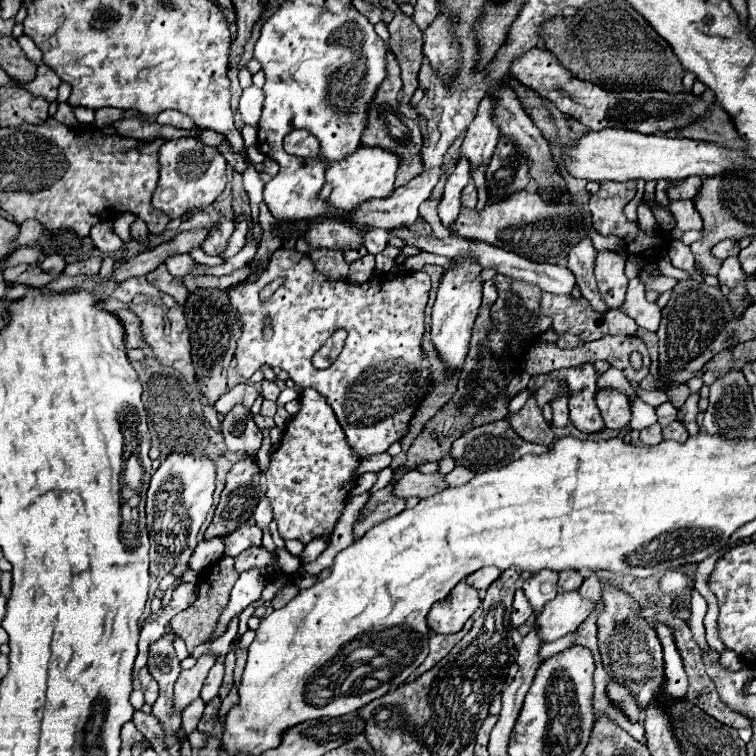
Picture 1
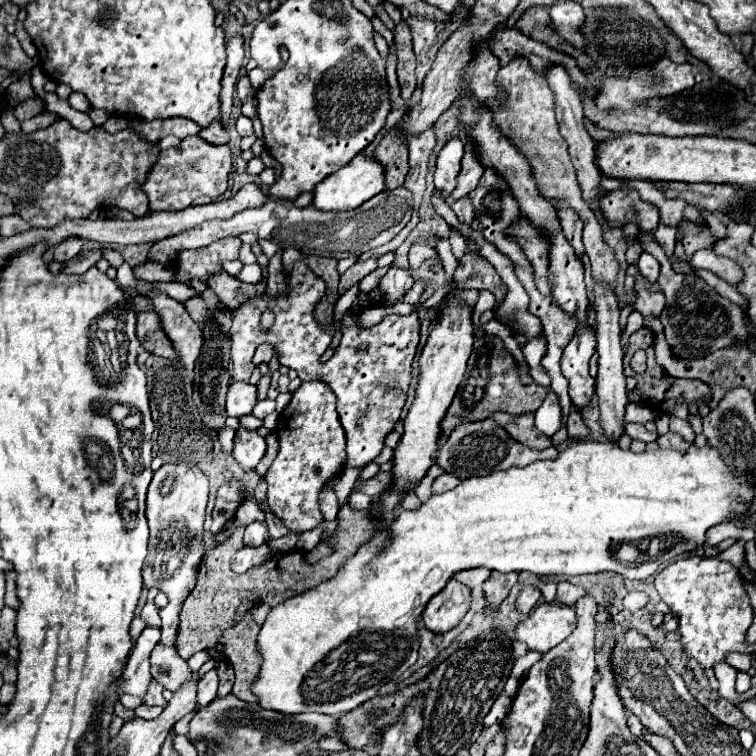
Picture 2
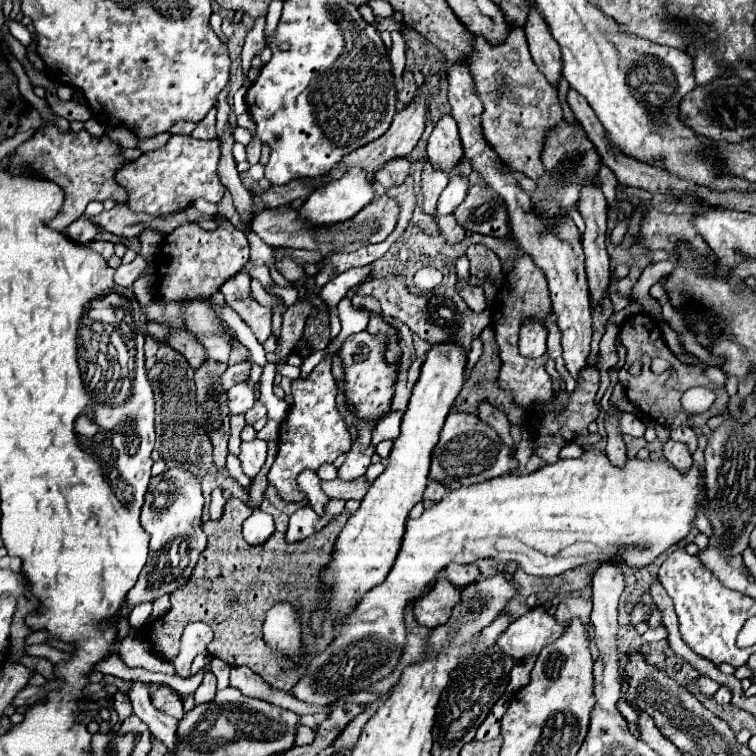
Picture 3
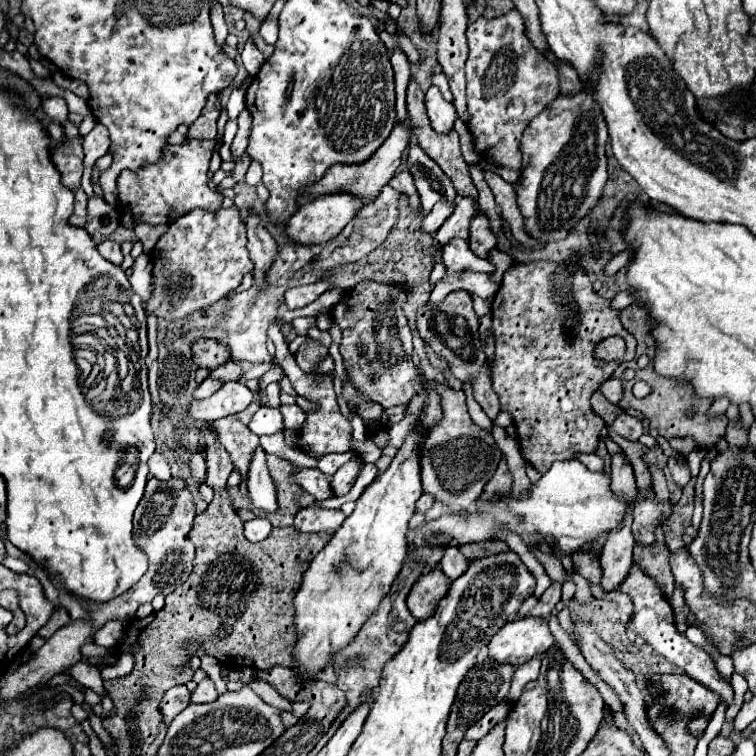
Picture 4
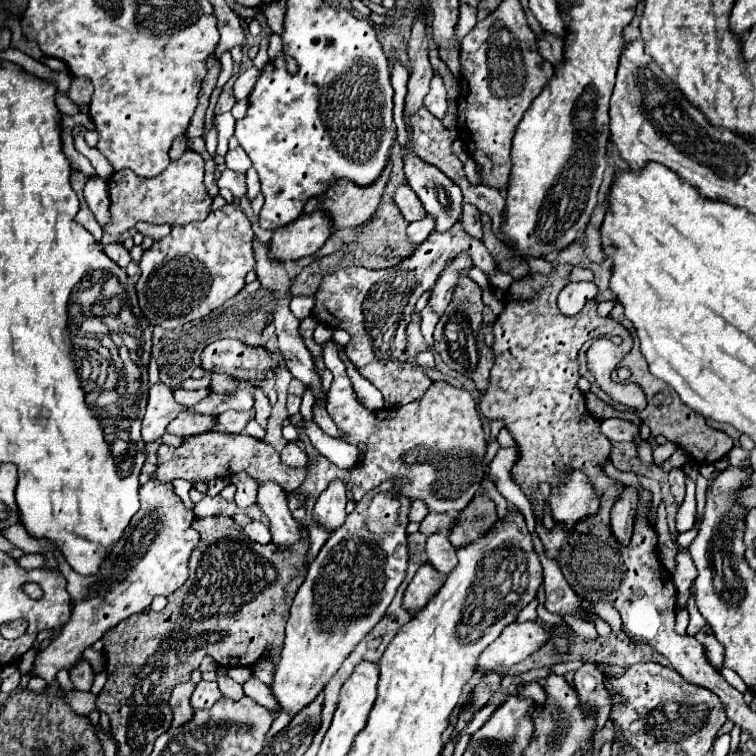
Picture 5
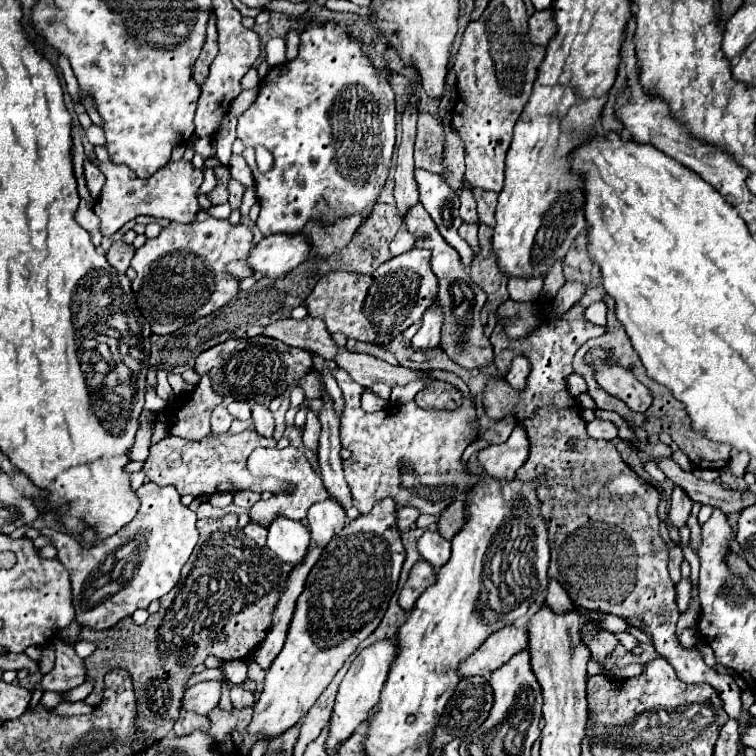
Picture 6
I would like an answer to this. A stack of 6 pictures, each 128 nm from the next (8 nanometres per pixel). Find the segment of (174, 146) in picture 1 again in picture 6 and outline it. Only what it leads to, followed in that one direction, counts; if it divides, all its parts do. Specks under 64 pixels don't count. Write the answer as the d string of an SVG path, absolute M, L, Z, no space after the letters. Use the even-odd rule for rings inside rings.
M178 160L168 162L158 172L154 172L150 178L140 180L128 166L124 164L98 164L102 174L106 176L106 184L98 196L98 202L94 206L96 216L100 218L100 232L104 236L112 236L116 230L120 230L126 222L134 220L140 214L148 214L154 218L168 218L176 222L192 222L198 212L198 200L196 190L204 180L202 170L194 168L192 162Z

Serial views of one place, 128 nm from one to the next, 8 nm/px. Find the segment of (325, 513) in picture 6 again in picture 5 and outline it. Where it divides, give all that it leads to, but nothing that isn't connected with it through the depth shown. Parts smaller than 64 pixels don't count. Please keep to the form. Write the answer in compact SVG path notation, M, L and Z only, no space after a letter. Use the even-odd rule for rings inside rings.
M334 480L316 500L314 504L314 512L312 512L312 520L316 524L320 524L322 528L334 532L338 530L344 520L346 520L346 484L342 480Z

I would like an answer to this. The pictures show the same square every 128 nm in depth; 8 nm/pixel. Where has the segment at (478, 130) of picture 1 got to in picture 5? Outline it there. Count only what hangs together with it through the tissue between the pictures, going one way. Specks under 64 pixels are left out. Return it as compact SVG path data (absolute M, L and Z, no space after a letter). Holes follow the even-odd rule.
M426 216L426 218L420 220L420 222L412 222L412 224L408 226L408 230L406 230L408 240L410 240L412 244L422 244L422 242L430 236L432 228L434 228L432 216Z

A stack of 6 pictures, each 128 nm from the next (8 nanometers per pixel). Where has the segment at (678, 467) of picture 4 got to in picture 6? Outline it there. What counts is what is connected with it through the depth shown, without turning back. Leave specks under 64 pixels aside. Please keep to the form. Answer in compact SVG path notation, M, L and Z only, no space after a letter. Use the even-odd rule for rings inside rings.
M676 486L674 492L672 492L672 504L670 504L670 510L668 510L666 526L672 526L676 530L680 526L686 526L690 510L692 510L692 500L688 498L688 494L684 494L682 488Z

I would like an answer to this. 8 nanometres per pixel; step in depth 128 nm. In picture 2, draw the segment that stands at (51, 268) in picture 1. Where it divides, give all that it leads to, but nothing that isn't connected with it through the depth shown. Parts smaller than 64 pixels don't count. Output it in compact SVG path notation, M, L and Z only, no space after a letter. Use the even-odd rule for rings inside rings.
M68 236L54 248L54 260L70 260L82 250L82 246L84 246L84 238Z

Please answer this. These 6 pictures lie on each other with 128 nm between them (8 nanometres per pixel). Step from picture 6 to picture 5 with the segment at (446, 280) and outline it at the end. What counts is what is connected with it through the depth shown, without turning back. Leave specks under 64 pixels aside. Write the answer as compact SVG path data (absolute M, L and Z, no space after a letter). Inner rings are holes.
M402 184L402 186L396 190L394 202L396 202L396 206L398 206L400 212L402 212L402 216L404 216L408 222L424 220L426 212L424 212L424 208L422 208L418 196L412 192L412 188L408 188L408 184ZM460 274L460 280L458 280L454 294L452 294L452 300L446 308L446 316L440 318L440 322L436 324L436 330L434 330L434 350L442 356L446 366L472 378L480 392L488 386L490 368L494 364L492 348L484 344L484 336L480 332L482 308L484 308L482 288L474 280L470 280L466 274Z

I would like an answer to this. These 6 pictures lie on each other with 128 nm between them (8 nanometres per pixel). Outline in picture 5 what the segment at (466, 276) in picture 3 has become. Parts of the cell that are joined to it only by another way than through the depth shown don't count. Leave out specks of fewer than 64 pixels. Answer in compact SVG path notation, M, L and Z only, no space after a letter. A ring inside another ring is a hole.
M426 306L426 308L422 310L422 334L424 334L424 338L426 338L428 344L432 344L432 332L434 332L434 326L436 326L436 324L438 324L436 314Z

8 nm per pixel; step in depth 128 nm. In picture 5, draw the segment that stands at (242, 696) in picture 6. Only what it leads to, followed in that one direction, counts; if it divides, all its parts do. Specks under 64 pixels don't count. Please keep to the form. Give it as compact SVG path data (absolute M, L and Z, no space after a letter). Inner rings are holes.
M220 676L218 678L218 686L220 686L220 692L232 700L240 700L244 696L244 690L242 690L242 684L234 682L232 678L228 676Z

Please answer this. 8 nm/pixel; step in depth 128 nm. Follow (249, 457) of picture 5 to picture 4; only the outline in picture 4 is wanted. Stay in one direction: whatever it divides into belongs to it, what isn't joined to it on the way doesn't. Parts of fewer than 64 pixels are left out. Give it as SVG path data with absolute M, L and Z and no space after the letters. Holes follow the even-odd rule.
M296 468L292 472L298 486L302 486L308 494L316 500L326 500L332 496L330 492L330 478L324 476L318 468Z

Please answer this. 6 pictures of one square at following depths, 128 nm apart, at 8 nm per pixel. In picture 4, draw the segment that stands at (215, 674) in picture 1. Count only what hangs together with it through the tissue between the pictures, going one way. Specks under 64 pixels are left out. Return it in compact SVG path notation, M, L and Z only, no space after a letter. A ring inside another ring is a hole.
M206 678L206 680L202 680L202 682L198 684L198 688L192 692L192 702L194 702L194 704L214 702L214 700L216 700L216 696L218 696L218 692L216 692L216 688L214 688L212 680L210 680L210 678Z

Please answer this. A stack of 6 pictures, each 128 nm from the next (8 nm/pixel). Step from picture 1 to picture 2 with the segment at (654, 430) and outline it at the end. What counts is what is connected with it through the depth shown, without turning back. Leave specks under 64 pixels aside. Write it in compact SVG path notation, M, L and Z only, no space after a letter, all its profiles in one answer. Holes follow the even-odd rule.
M626 424L626 434L630 436L630 438L636 438L636 440L642 440L642 442L654 442L656 438L658 438L658 434L656 432L648 432L642 424Z

